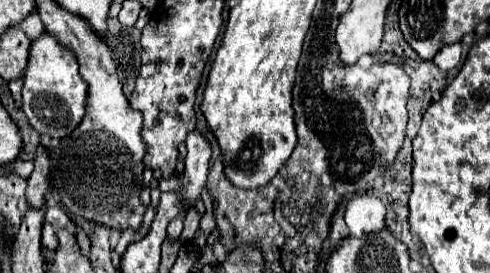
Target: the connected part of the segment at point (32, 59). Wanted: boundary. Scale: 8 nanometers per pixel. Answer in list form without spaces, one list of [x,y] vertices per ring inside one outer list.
[[[47,31],[39,39],[33,39],[23,83],[23,111],[35,131],[51,137],[67,137],[85,115],[85,97],[87,83],[79,75],[75,53]]]

